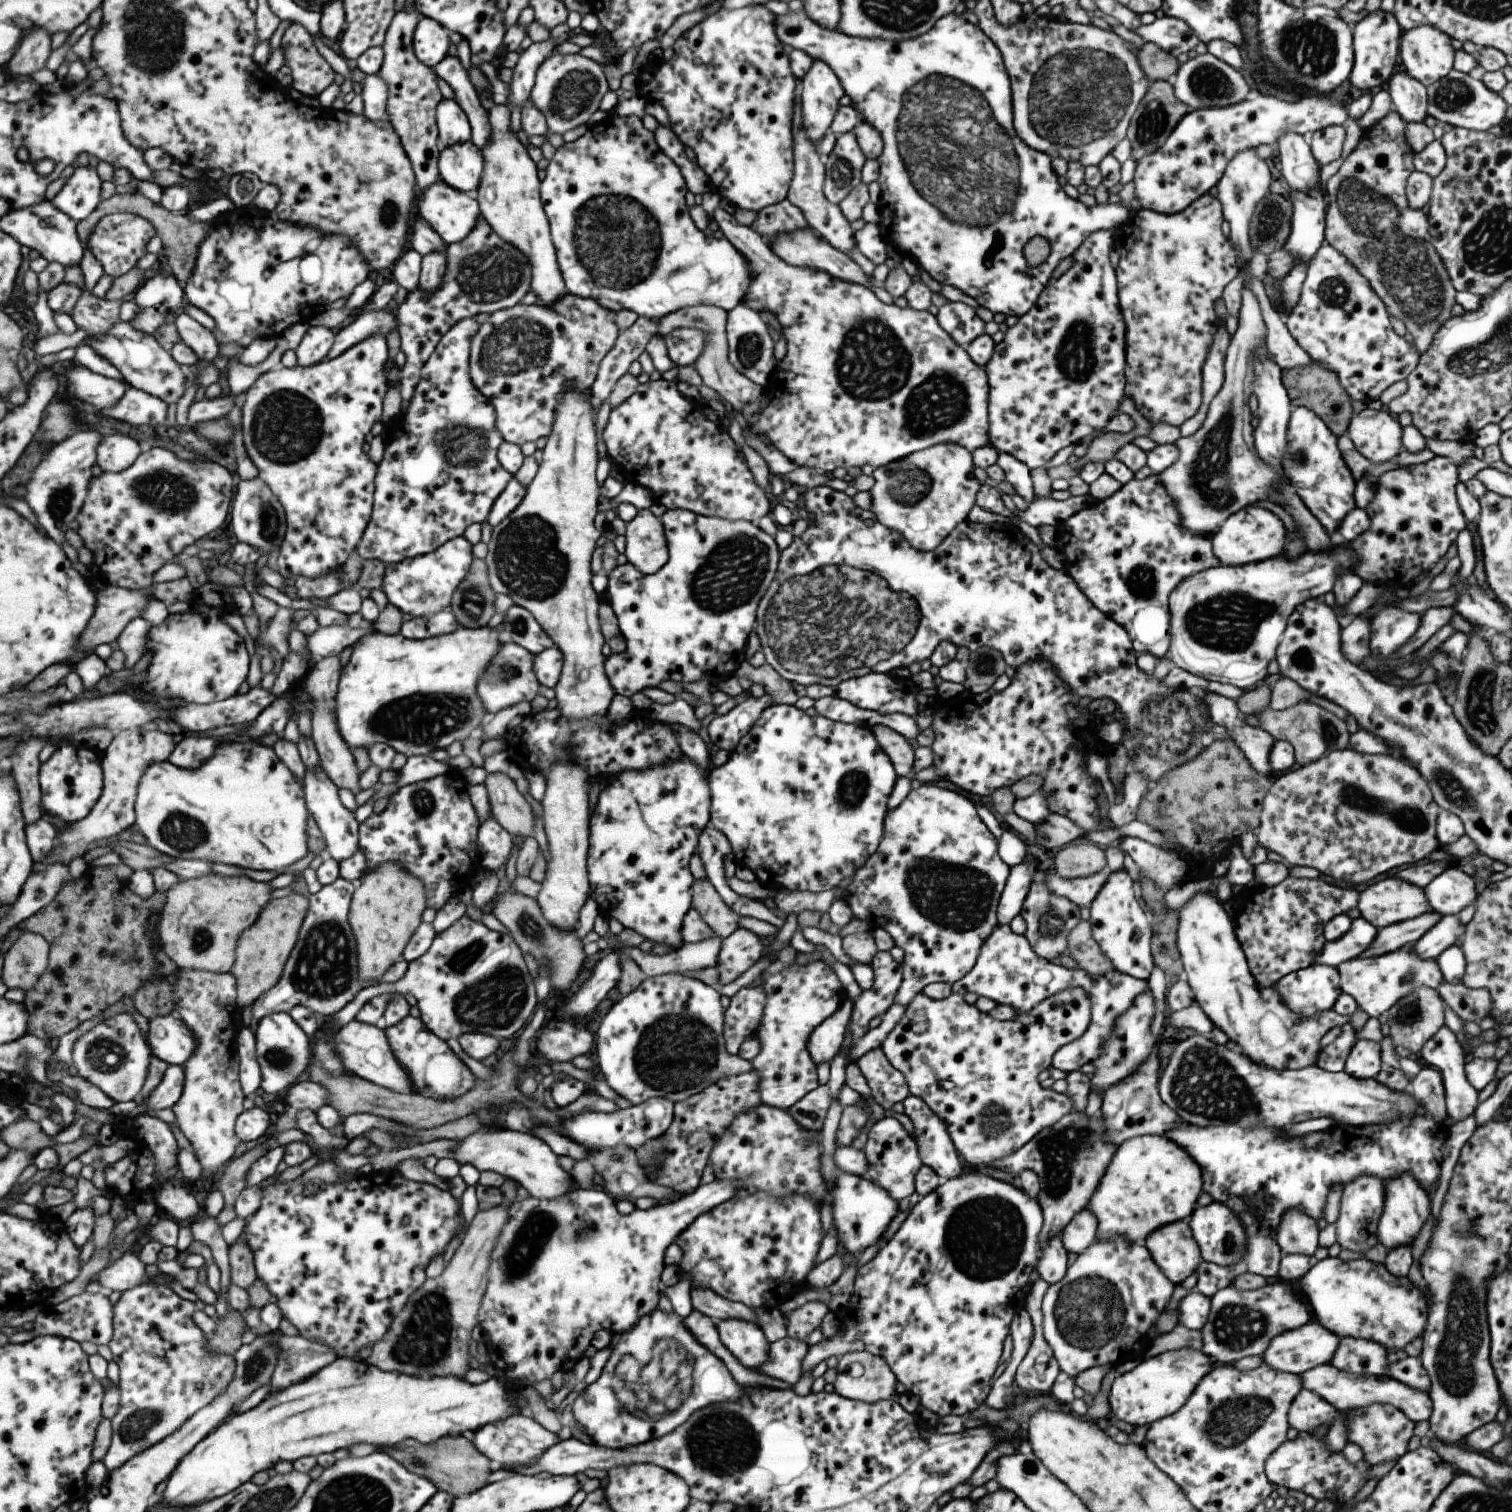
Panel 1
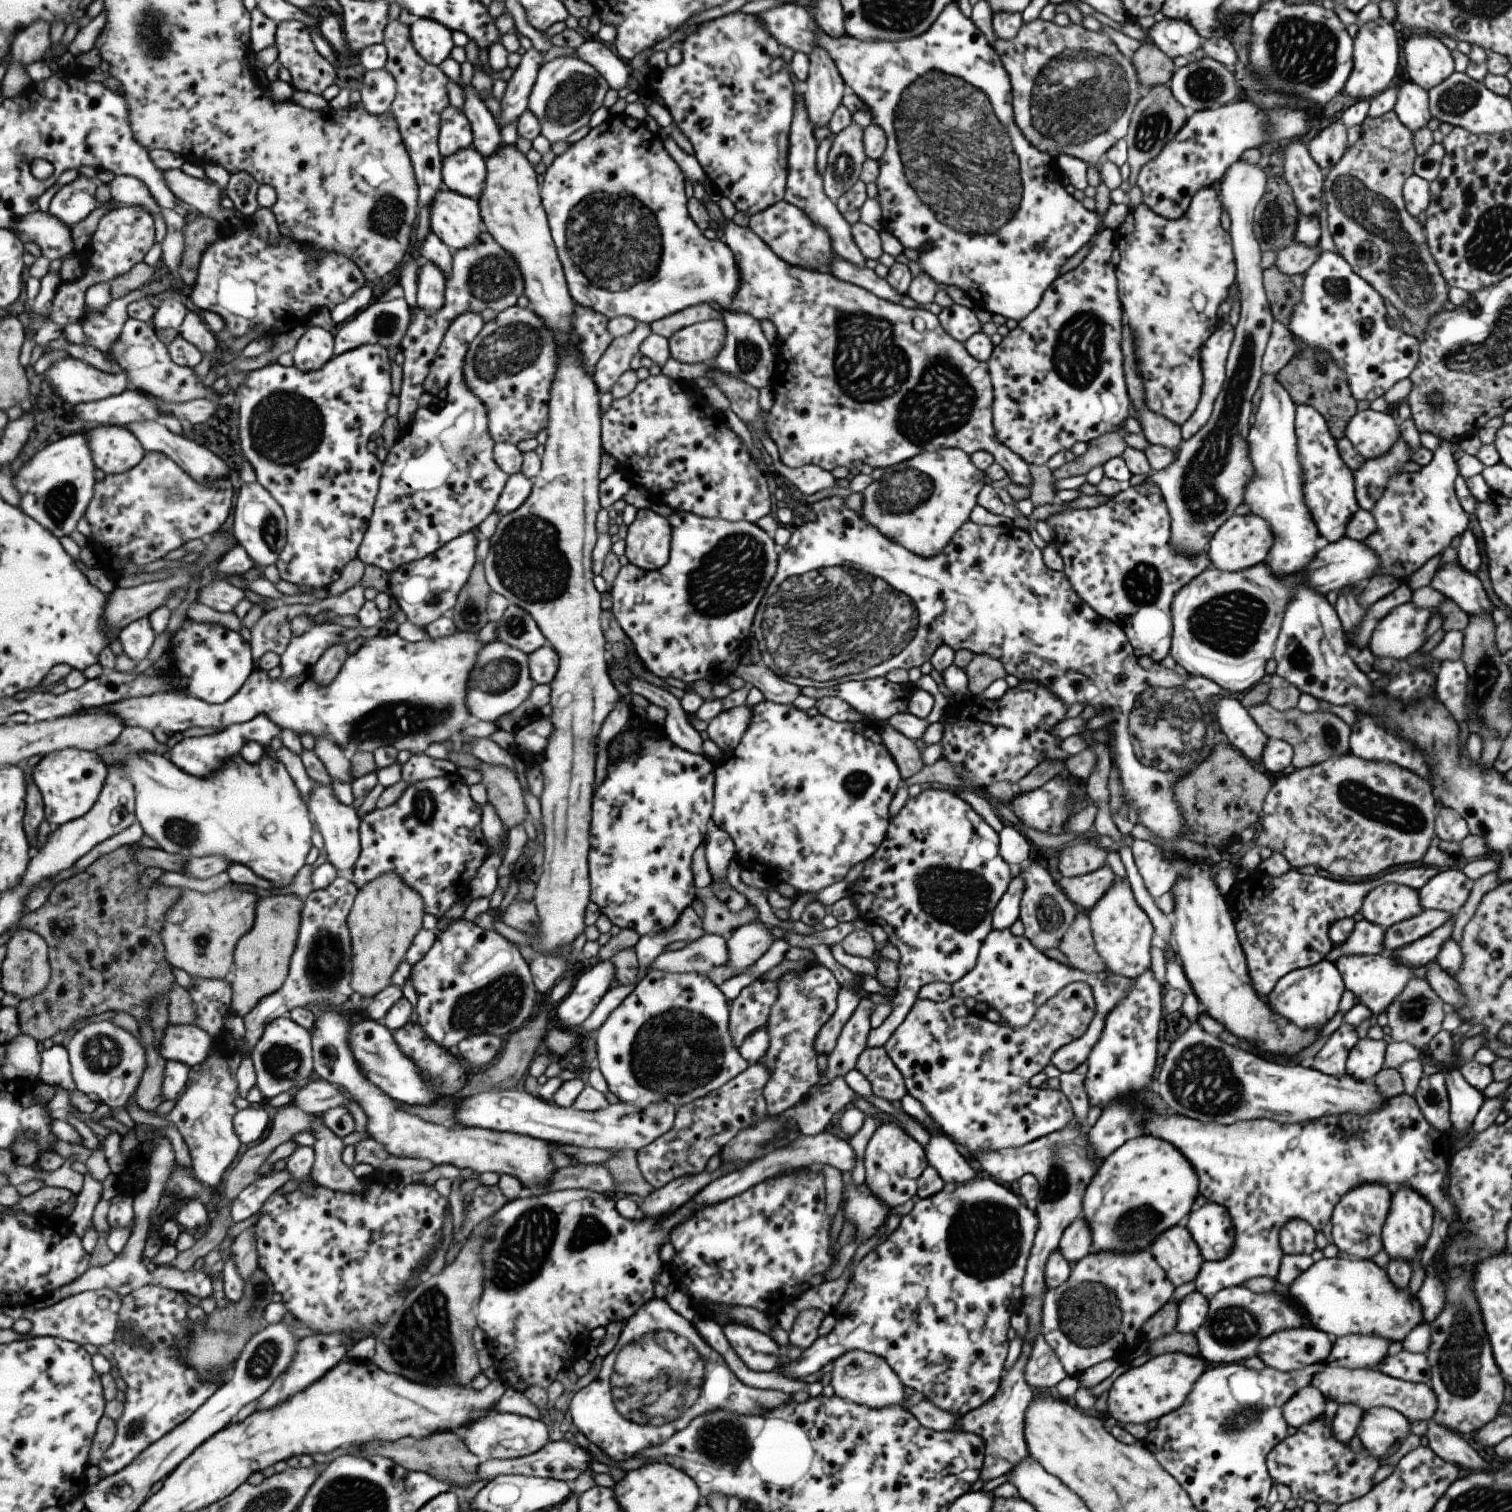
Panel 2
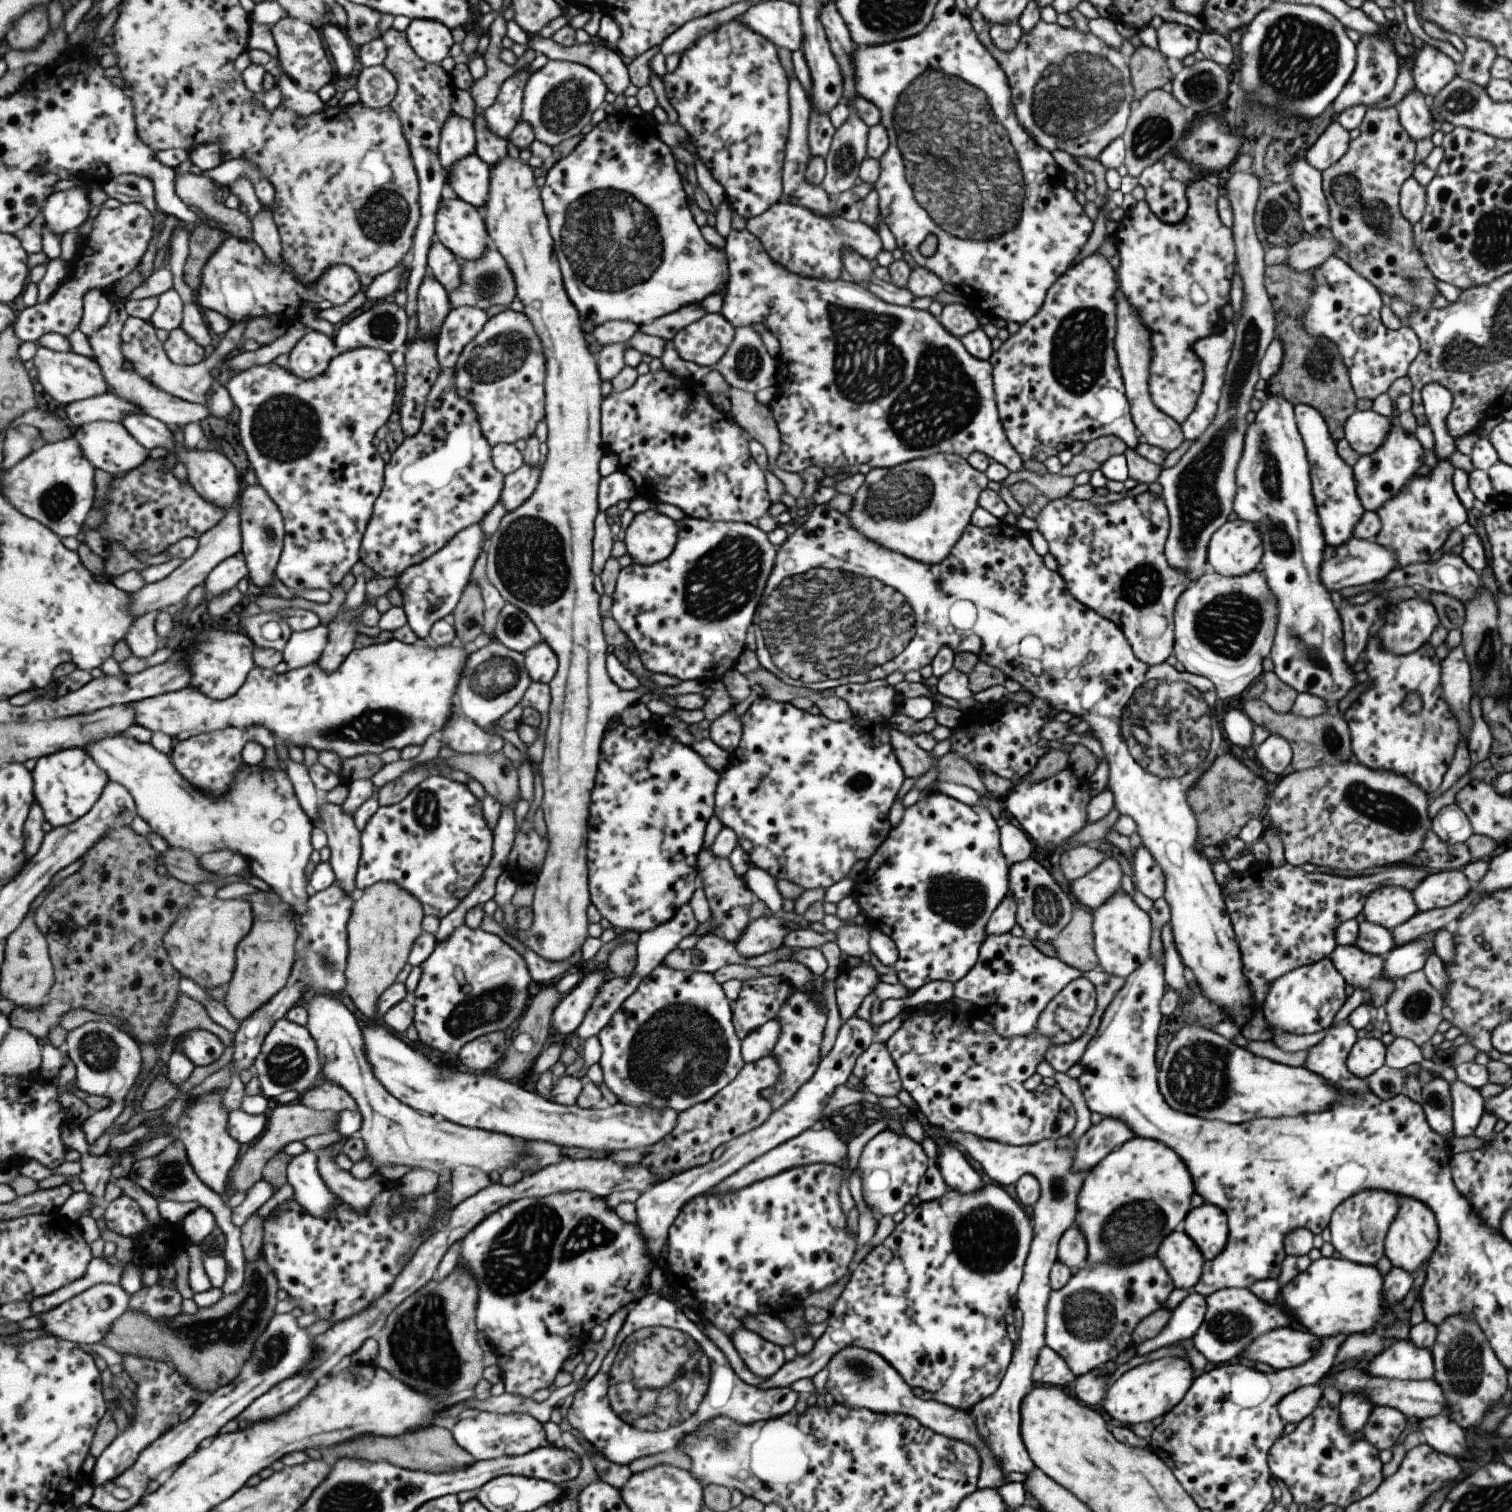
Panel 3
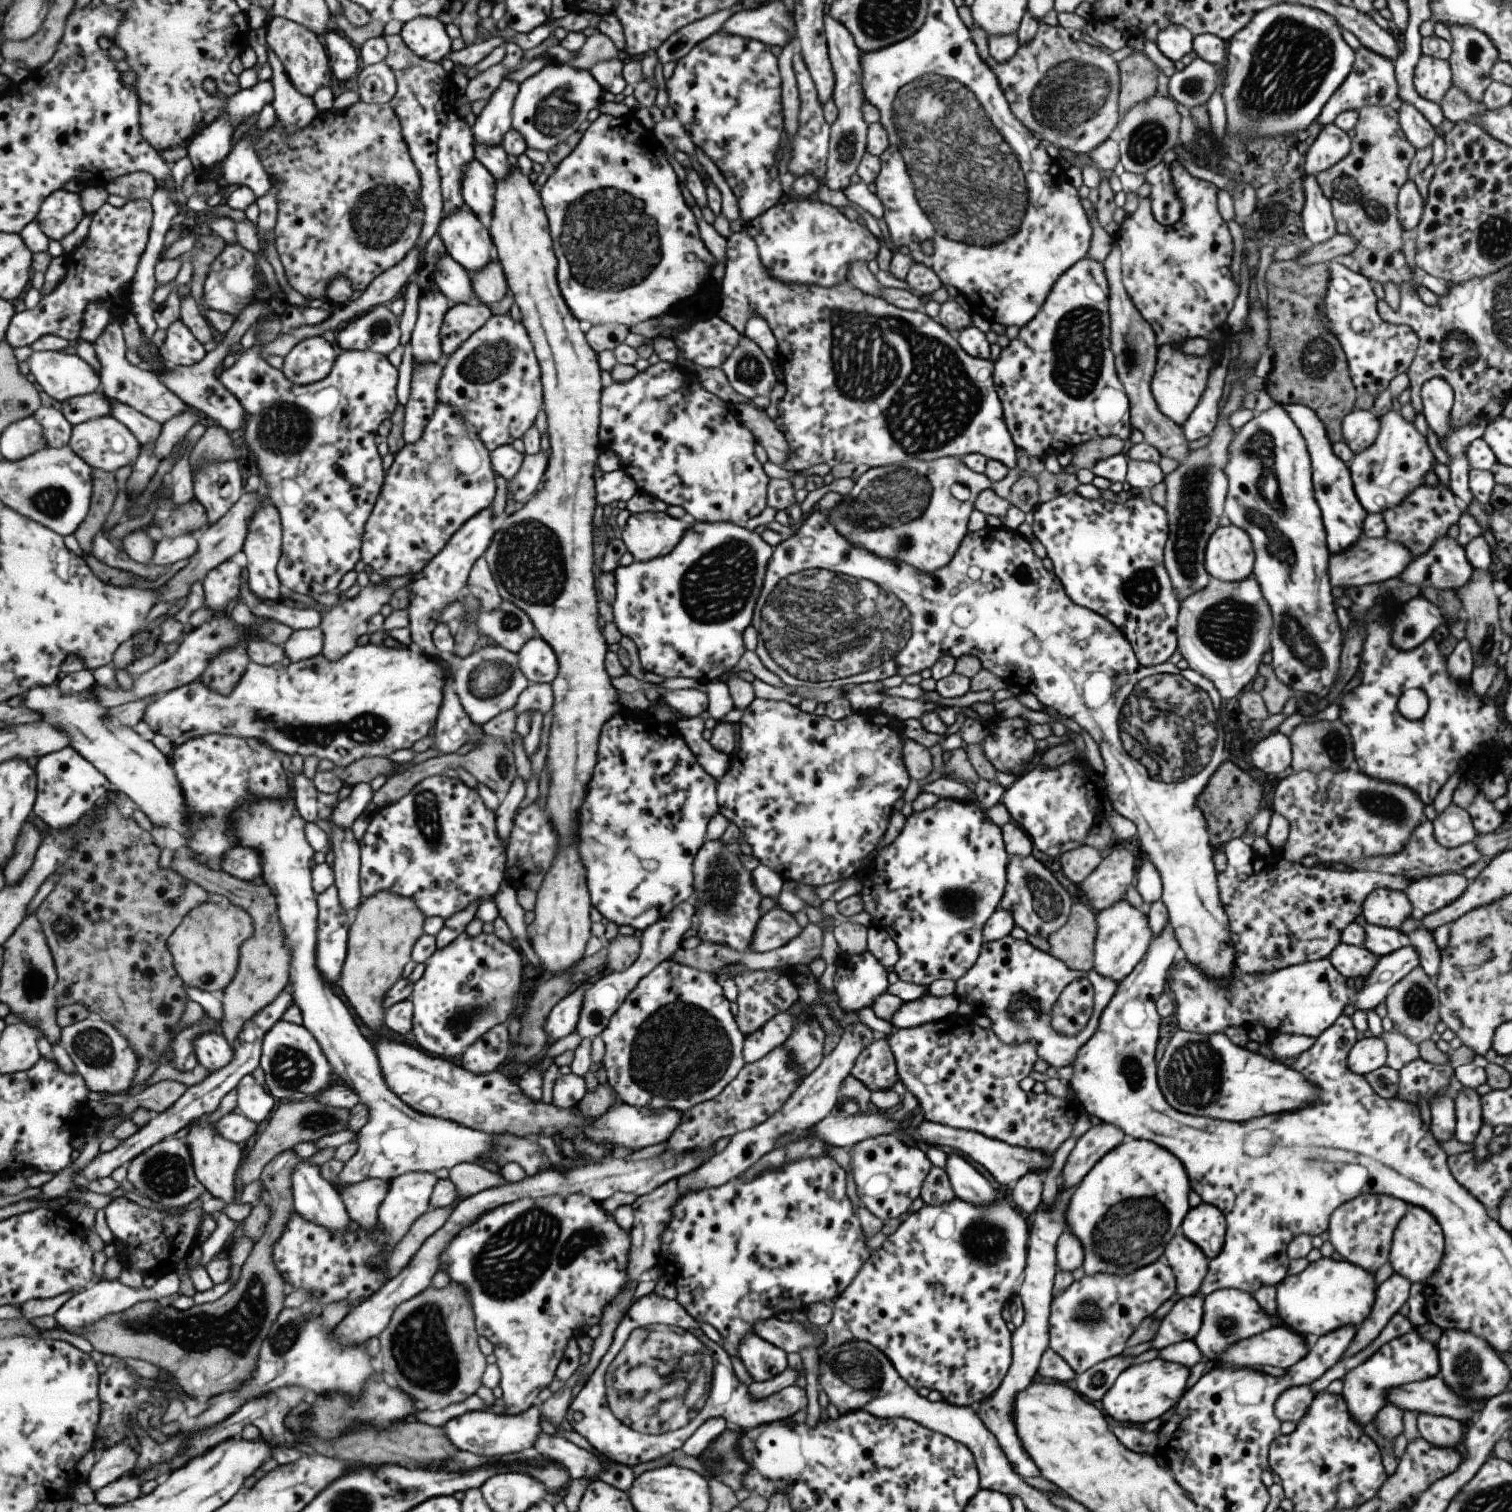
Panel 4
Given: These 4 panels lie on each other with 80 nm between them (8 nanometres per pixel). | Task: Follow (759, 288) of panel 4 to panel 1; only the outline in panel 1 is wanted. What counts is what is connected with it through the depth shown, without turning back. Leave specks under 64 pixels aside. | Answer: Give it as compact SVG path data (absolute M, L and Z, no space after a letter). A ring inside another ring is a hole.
M719 207L715 208L711 218L717 223L718 230L723 233L724 238L733 246L733 249L737 250L741 254L741 258L745 258L745 262L749 264L751 282L745 290L741 304L757 314L760 314L761 310L769 312L773 316L773 320L777 320L779 330L781 330L780 334L784 336L787 346L785 356L776 362L775 368L767 378L767 384L763 387L762 393L767 398L767 406L761 410L755 424L748 426L753 433L757 432L757 434L765 436L777 451L797 467L815 468L818 472L823 473L831 473L835 468L843 468L845 471L849 468L861 469L865 465L879 468L901 460L909 454L937 446L937 444L957 444L969 452L977 450L981 446L990 445L987 435L989 386L987 386L985 368L973 363L964 348L953 342L937 324L936 316L929 314L926 310L913 310L910 307L898 308L893 304L883 304L869 288L865 288L861 284L840 281L827 272L801 268L801 266L790 266L781 258L777 258L770 246L753 229L737 224L733 215L727 214ZM997 451L996 464L1004 473L1004 481L1013 486L1013 490L1025 500L1025 504L1029 505L1035 500L1029 475L1030 471L1027 469L1027 466L1023 465L1023 462L1013 458L1011 454Z

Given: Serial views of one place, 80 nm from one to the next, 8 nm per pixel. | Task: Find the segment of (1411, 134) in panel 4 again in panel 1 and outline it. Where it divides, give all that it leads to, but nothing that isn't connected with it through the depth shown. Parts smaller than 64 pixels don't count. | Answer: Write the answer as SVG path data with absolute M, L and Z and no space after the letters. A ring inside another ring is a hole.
M1398 66L1389 76L1384 92L1389 94L1392 110L1407 123L1423 123L1426 118L1426 88Z

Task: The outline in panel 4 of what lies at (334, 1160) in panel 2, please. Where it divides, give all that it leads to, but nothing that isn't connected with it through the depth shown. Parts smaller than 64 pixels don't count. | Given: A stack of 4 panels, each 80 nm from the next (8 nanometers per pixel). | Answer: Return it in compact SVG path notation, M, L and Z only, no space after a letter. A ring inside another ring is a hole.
M371 1178L359 1184L349 1184L341 1188L341 1197L353 1222L357 1222L367 1232L377 1232L379 1210L389 1193L391 1182L381 1178Z

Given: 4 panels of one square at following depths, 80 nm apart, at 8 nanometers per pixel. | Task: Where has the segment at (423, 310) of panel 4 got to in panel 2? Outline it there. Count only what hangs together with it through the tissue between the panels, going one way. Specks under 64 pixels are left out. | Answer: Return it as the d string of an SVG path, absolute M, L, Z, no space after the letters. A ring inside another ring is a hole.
M427 262L421 268L421 276L418 279L418 307L425 310L425 314L435 314L443 306L444 292L443 272L435 268L433 262Z

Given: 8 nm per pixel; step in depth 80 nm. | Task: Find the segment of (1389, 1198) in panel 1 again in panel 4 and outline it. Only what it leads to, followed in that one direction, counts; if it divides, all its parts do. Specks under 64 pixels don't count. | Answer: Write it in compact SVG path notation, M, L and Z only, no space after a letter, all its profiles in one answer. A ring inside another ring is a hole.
M1408 1205L1407 1212L1403 1214L1403 1218L1397 1222L1397 1226L1393 1230L1388 1262L1394 1273L1403 1276L1409 1284L1423 1285L1427 1278L1433 1276L1433 1272L1437 1272L1437 1266L1443 1256L1443 1246L1445 1246L1445 1240L1443 1240L1441 1228L1431 1214L1428 1214L1423 1208Z

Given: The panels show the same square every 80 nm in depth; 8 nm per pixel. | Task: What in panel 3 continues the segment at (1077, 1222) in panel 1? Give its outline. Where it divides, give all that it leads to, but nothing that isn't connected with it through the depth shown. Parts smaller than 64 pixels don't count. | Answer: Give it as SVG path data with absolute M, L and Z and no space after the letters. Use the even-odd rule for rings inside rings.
M1071 1226L1058 1240L1056 1260L1065 1264L1070 1270L1076 1271L1085 1267L1086 1251L1083 1234L1075 1226Z

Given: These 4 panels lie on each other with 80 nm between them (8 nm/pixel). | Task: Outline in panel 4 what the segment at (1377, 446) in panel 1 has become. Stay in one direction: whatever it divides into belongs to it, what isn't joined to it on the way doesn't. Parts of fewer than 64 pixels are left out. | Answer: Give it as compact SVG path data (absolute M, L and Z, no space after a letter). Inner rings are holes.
M1352 409L1347 416L1343 416L1340 430L1341 441L1352 453L1359 453L1373 444L1379 422L1371 412Z

